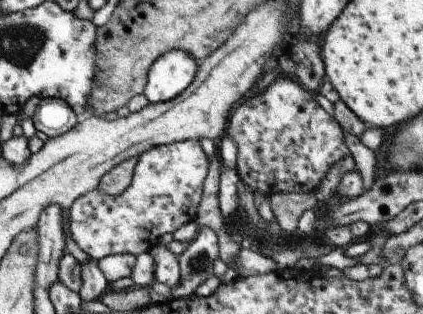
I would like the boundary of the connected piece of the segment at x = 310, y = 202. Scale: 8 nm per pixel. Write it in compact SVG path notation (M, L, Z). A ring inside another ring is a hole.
M273 193L270 194L269 207L281 231L295 231L297 219L303 211L318 211L318 201L312 193Z

